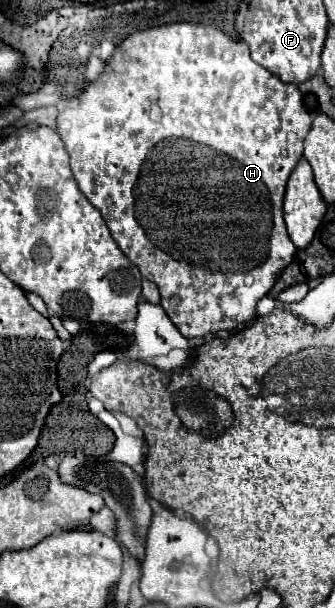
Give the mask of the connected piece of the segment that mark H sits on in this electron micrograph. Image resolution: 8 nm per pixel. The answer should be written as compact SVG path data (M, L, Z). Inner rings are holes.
M171 23L139 31L121 41L113 57L105 63L101 77L89 83L89 87L79 95L79 103L71 107L70 113L58 115L57 129L69 153L71 171L79 189L101 211L119 249L129 257L131 263L139 267L145 279L159 287L161 307L181 335L205 337L217 331L235 329L239 323L253 317L257 301L269 293L281 269L287 267L295 255L295 245L291 243L283 221L283 195L285 183L303 155L303 141L314 119L314 114L305 108L297 85L283 85L277 75L257 65L249 57L249 45L245 41L233 41L223 31L215 31L213 25ZM173 295L181 299L179 305L171 305L169 299Z

